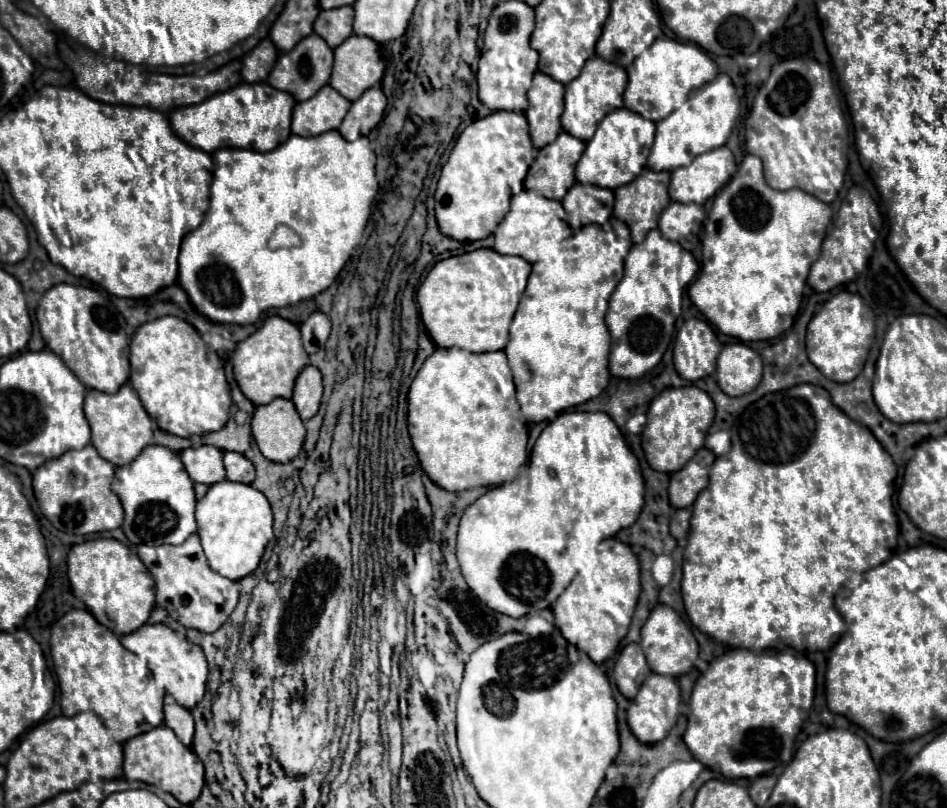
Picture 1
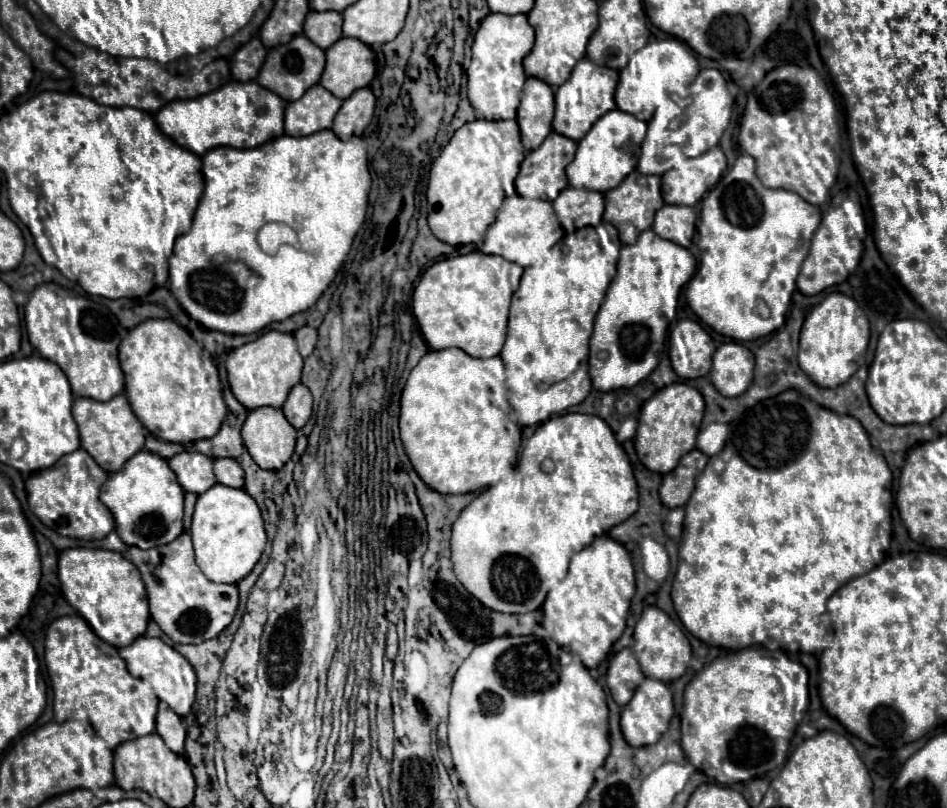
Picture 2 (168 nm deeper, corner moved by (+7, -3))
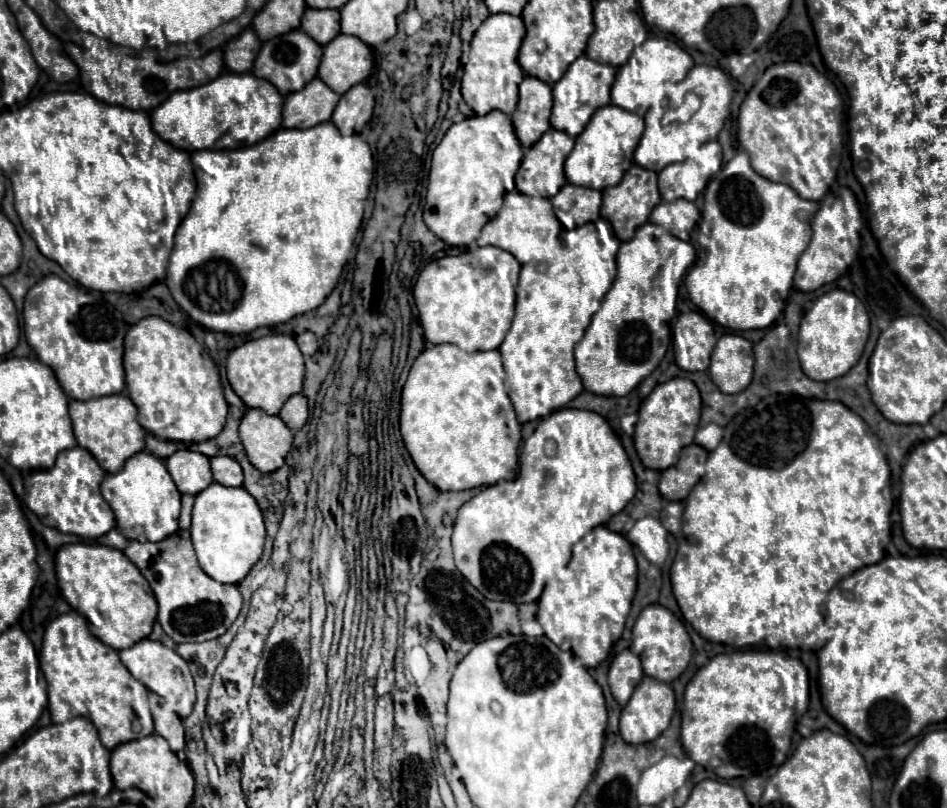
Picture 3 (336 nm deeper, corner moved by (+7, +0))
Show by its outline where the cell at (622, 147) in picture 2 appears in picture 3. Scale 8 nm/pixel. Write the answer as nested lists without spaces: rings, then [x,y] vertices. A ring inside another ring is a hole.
[[[613,104],[597,110],[589,126],[575,138],[575,148],[571,150],[571,156],[567,156],[565,160],[567,182],[575,186],[589,186],[595,190],[617,186],[625,170],[633,164],[633,150],[637,148],[643,130],[645,130],[643,118],[633,112],[621,110],[619,106]]]

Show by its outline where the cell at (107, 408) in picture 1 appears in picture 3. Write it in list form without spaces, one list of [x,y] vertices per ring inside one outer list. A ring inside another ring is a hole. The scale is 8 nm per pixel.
[[[123,394],[101,396],[93,400],[71,400],[69,402],[69,416],[73,420],[73,432],[77,444],[89,450],[101,468],[107,472],[117,472],[125,464],[125,458],[141,452],[145,448],[145,430],[137,422],[137,408],[133,402]]]

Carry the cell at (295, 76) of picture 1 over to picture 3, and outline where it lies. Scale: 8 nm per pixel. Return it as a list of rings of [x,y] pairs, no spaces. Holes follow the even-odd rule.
[[[293,30],[293,32],[285,34],[283,38],[269,40],[261,46],[261,50],[255,58],[253,74],[257,78],[265,78],[267,82],[273,82],[273,86],[277,86],[279,94],[287,96],[289,92],[301,90],[307,82],[311,82],[317,76],[321,54],[323,54],[323,48],[317,42],[313,42],[313,38],[309,38],[301,30]]]

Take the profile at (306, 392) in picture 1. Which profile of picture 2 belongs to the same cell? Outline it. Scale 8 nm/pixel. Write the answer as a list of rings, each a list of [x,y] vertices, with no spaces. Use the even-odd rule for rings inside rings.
[[[295,385],[283,405],[283,413],[287,417],[287,421],[295,427],[301,429],[309,417],[311,417],[311,409],[313,409],[313,397],[311,391],[305,385]]]

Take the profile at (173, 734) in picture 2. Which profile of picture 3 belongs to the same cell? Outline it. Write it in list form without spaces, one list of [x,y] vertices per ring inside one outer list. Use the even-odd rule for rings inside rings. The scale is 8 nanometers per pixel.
[[[153,706],[153,720],[155,720],[155,732],[163,736],[173,752],[183,752],[185,748],[185,730],[181,724],[181,718],[167,710],[165,706]]]

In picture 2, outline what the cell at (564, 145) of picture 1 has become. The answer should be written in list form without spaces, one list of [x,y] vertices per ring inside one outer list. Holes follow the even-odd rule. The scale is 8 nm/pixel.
[[[549,133],[549,137],[541,143],[539,149],[531,151],[525,161],[521,163],[521,171],[515,179],[515,189],[521,197],[531,197],[531,199],[543,199],[543,201],[553,201],[565,187],[567,187],[567,175],[565,167],[573,161],[575,157],[577,143],[569,137],[563,137],[559,133]]]

